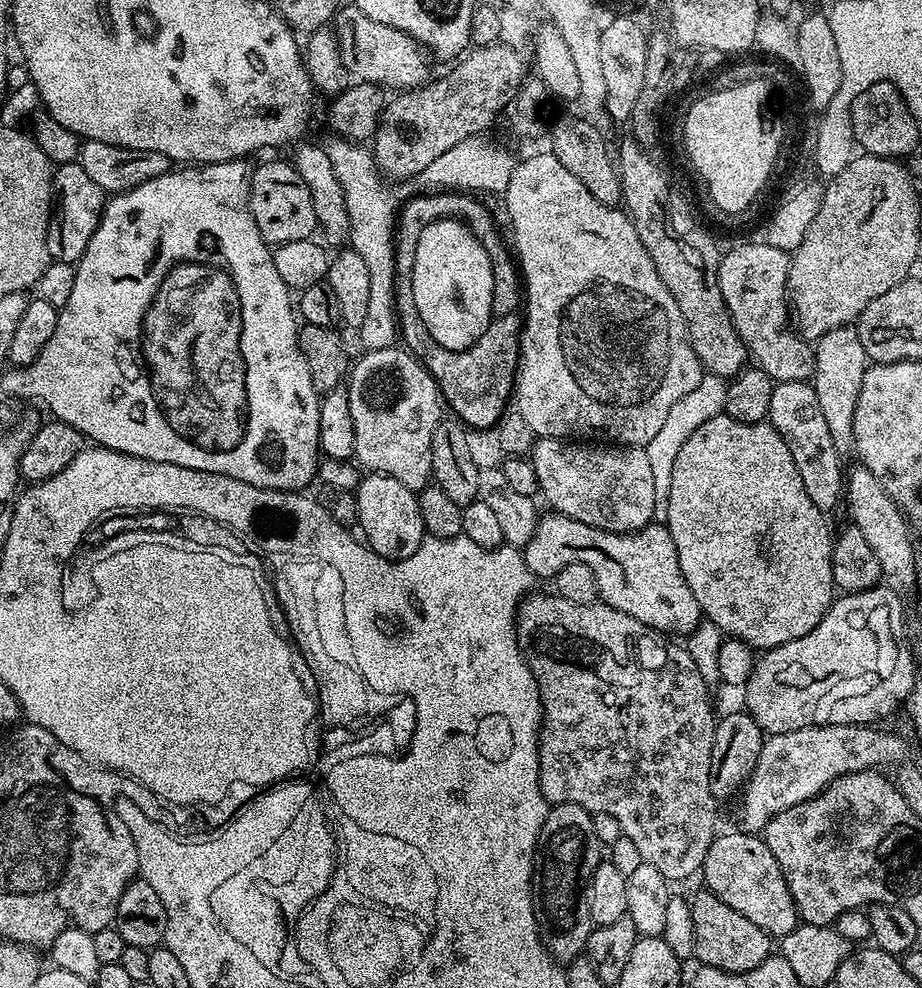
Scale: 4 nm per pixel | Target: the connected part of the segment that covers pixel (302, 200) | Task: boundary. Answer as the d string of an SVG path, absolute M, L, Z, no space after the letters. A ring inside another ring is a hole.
M287 159L268 160L251 169L248 205L254 214L258 234L262 234L265 244L269 246L306 240L313 235L312 231L317 231L314 198L310 198L306 182L302 182L298 170Z

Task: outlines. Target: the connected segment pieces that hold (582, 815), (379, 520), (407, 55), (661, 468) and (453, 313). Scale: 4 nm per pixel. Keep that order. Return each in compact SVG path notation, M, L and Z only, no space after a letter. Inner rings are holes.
M577 804L549 807L542 830L534 837L532 857L532 898L536 925L544 949L557 962L571 962L588 947L593 930L587 899L576 889L576 879L587 882L592 871L602 863L602 845L594 834L593 813ZM580 860L580 864L579 864Z
M381 472L365 475L354 491L356 497L356 516L360 519L363 539L368 547L387 560L405 560L418 550L426 538L420 501L417 493L410 491L398 478L390 478Z
M344 6L334 17L334 33L339 41L341 58L357 81L371 86L383 86L385 89L396 88L392 90L419 88L421 84L429 83L428 64L424 61L425 53L421 45L410 39L402 30L386 26L386 22L374 22L374 18L362 14L362 10L358 10L355 6Z
M706 374L690 394L678 398L670 414L666 414L666 423L658 429L658 434L650 438L646 446L650 458L650 471L654 477L654 514L653 521L664 522L668 518L668 499L670 498L670 477L674 475L674 461L678 459L678 450L686 443L686 438L702 426L702 422L710 422L710 418L721 415L726 406L726 392L728 384L725 377Z
M439 220L430 222L426 230L414 241L412 257L412 281L414 296L411 302L418 306L418 314L422 314L422 322L430 330L435 341L446 350L464 351L478 342L487 326L493 320L492 295L494 294L494 274L488 252L478 238L461 220Z

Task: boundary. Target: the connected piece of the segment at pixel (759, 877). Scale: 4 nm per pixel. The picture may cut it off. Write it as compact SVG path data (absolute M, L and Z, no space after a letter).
M735 830L717 835L704 859L703 887L714 893L730 910L738 910L742 918L750 918L758 930L773 938L783 938L798 923L794 898L786 878L770 850L759 835Z

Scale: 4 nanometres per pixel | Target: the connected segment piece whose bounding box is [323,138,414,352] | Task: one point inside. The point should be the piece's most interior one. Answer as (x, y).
(373, 203)

